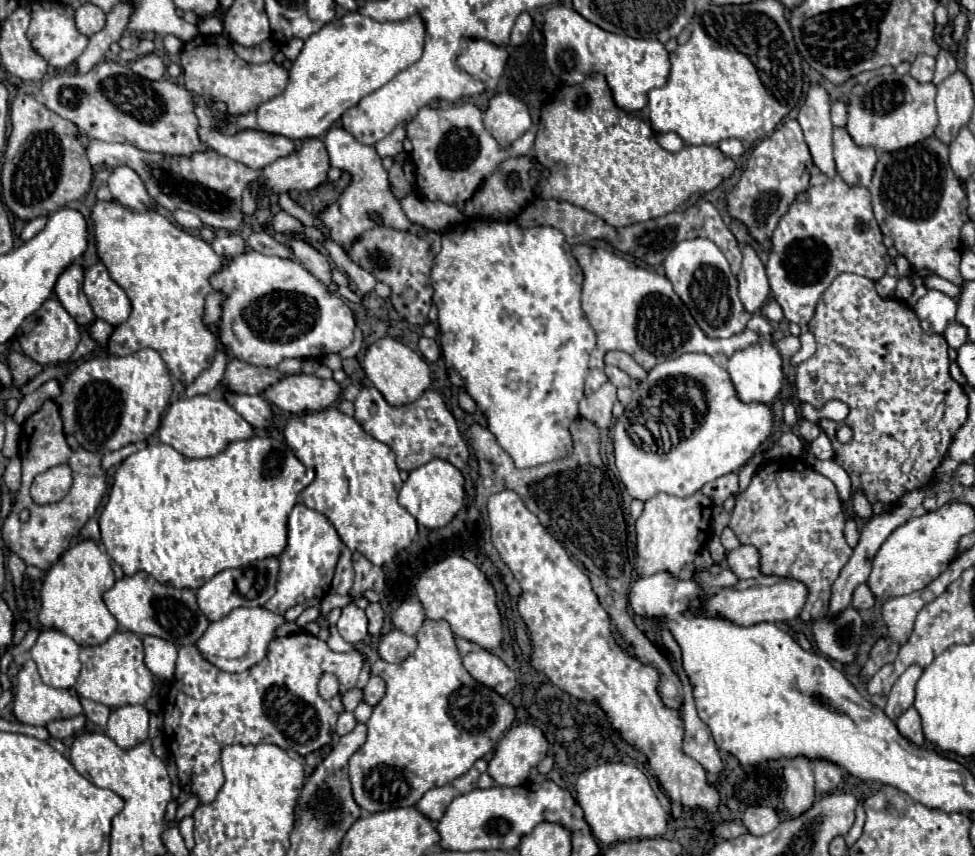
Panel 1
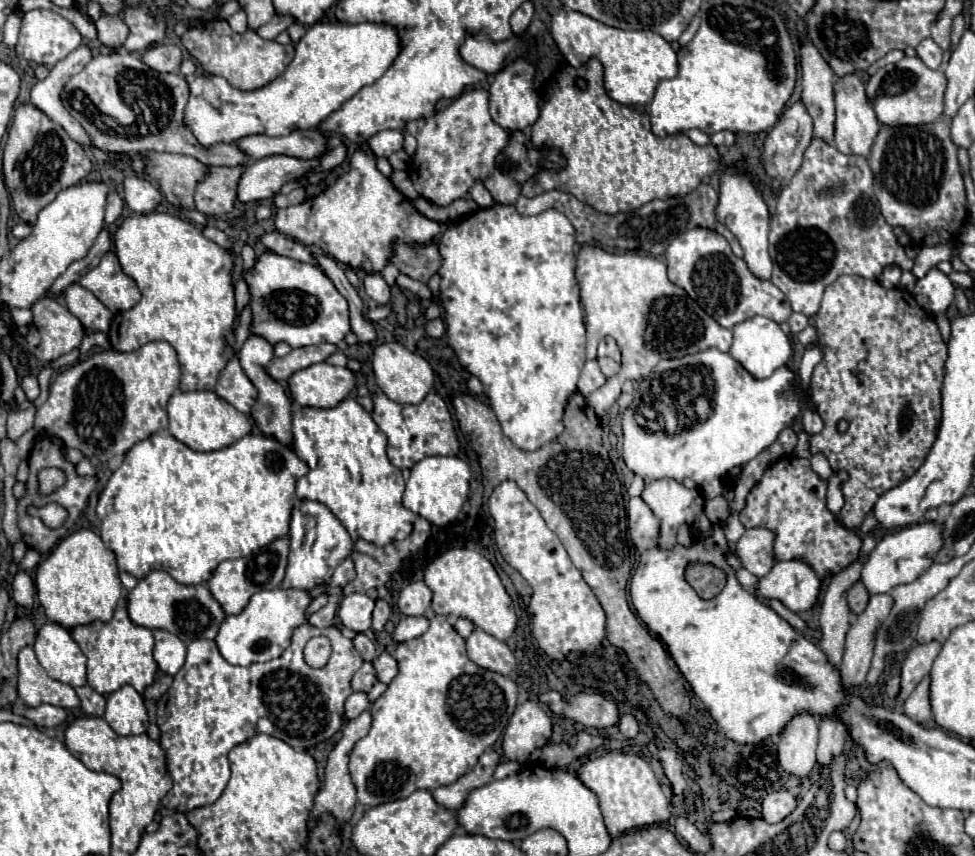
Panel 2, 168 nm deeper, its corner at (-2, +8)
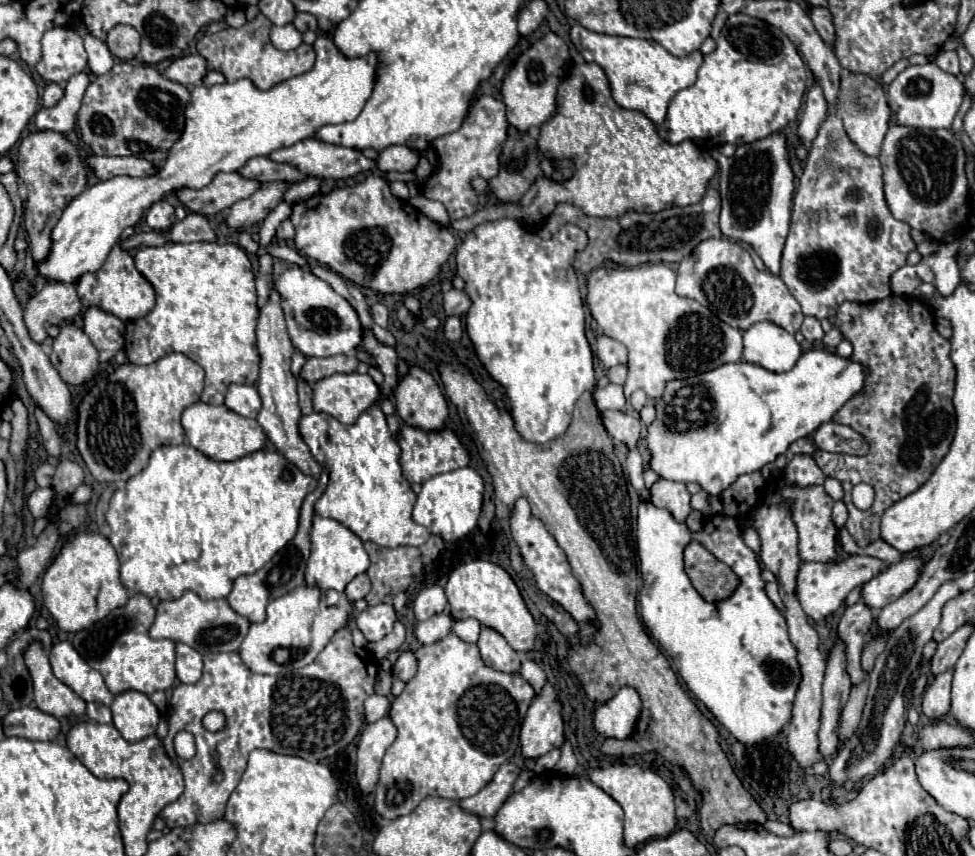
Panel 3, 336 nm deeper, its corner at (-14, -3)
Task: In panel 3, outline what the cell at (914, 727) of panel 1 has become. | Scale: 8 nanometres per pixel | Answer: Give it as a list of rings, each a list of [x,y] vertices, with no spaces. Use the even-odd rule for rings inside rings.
[[[944,671],[934,677],[934,681],[926,687],[922,697],[922,711],[930,721],[942,719],[950,709],[950,685],[952,671]]]

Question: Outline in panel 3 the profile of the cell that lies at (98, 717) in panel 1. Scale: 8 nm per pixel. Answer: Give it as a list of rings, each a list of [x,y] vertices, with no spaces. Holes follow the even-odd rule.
[[[88,703],[86,715],[96,723],[112,723],[110,709],[106,705],[100,705],[100,703]]]

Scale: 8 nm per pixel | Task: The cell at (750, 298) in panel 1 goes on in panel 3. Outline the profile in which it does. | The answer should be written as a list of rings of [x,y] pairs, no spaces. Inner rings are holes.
[[[782,131],[736,147],[732,157],[724,157],[718,151],[712,153],[720,165],[720,231],[724,237],[740,239],[748,243],[770,269],[778,275],[780,257],[784,241],[790,227],[792,193],[794,193],[794,173],[790,167],[790,153],[786,145],[786,135]]]

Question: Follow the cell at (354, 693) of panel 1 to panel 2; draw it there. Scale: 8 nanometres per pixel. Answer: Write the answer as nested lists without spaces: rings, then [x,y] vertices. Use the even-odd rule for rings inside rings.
[[[364,662],[362,668],[352,678],[352,690],[354,692],[368,692],[376,684],[376,672],[370,662]]]

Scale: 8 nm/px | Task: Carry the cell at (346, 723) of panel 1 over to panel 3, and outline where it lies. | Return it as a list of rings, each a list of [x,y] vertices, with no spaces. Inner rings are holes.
[[[374,693],[374,695],[370,695],[370,697],[366,699],[364,709],[366,709],[366,721],[368,721],[368,723],[374,723],[374,721],[378,721],[378,719],[382,719],[382,717],[388,715],[390,699],[384,697],[384,695]]]

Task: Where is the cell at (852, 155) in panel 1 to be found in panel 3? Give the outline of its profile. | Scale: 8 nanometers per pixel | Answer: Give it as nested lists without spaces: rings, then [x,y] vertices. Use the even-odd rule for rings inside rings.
[[[844,73],[842,85],[838,91],[838,115],[844,121],[848,137],[866,153],[866,155],[878,155],[882,139],[888,131],[890,123],[890,107],[886,101],[886,93],[870,75],[864,73]]]

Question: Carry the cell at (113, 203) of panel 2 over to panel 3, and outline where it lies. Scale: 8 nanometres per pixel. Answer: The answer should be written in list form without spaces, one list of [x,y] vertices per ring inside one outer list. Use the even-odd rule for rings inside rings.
[[[126,229],[120,237],[120,241],[112,247],[106,263],[102,265],[102,269],[98,269],[96,273],[86,273],[76,281],[76,291],[78,297],[82,301],[84,307],[98,307],[106,313],[116,315],[122,321],[130,321],[130,319],[140,319],[146,317],[156,303],[156,295],[154,295],[154,287],[150,285],[150,281],[134,267],[134,259],[128,251],[122,251],[122,241],[132,235],[134,229]]]

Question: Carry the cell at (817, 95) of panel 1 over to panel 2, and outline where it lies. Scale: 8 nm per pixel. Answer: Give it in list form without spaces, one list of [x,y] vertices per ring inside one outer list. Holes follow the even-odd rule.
[[[806,40],[800,48],[800,64],[802,64],[802,104],[806,106],[808,114],[814,120],[814,138],[826,140],[828,144],[834,140],[834,72],[826,64],[826,60],[820,56],[816,46]]]

